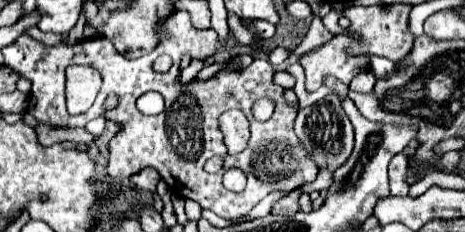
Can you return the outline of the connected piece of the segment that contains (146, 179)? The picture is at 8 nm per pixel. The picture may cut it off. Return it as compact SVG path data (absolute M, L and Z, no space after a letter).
M144 169L144 171L140 171L138 175L132 175L130 181L134 181L136 185L140 183L142 187L148 187L148 191L154 193L154 191L156 191L154 187L156 187L156 183L160 181L160 175L158 175L156 171L152 171L152 169Z

